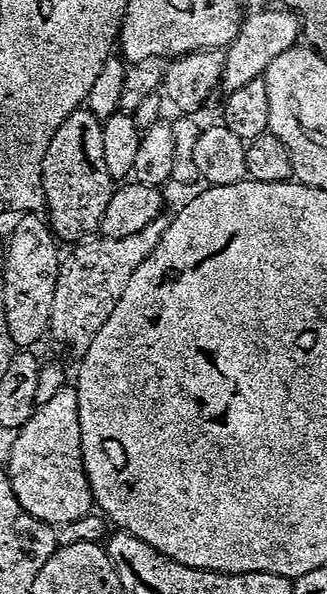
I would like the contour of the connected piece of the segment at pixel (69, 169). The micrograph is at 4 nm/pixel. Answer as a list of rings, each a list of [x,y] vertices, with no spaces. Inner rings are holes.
[[[86,106],[75,109],[49,142],[45,158],[41,158],[41,182],[45,201],[45,219],[60,241],[79,242],[99,232],[101,214],[109,206],[113,181],[105,166],[105,142],[101,142],[103,126]]]

